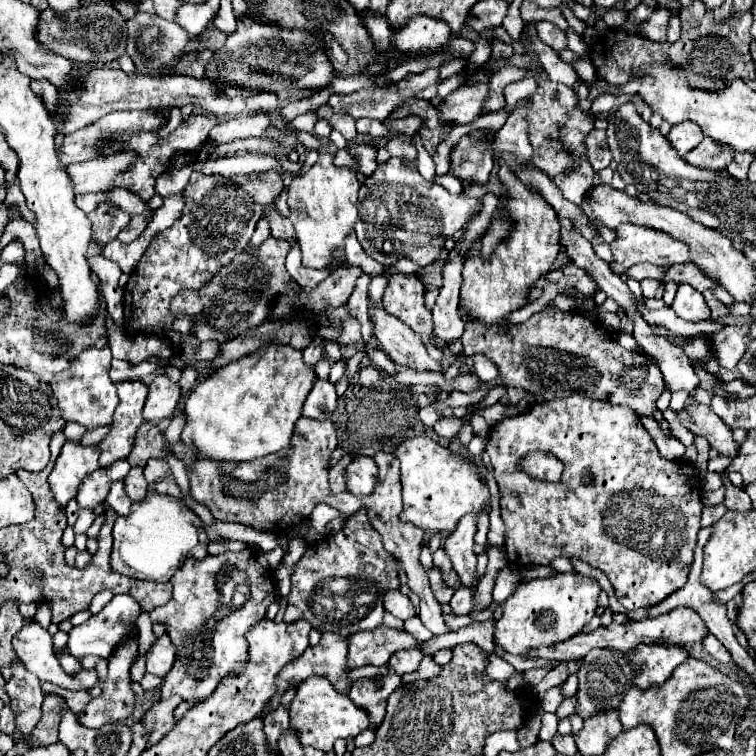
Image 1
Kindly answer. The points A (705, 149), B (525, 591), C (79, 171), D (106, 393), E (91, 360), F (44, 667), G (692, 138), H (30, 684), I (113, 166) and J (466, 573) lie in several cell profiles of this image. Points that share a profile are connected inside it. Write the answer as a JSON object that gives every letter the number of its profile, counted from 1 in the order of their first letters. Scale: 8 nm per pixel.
{"A":1,"B":2,"C":3,"D":4,"E":4,"F":5,"G":6,"H":7,"I":3,"J":8}

